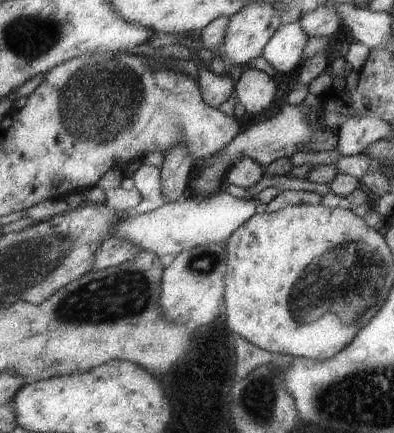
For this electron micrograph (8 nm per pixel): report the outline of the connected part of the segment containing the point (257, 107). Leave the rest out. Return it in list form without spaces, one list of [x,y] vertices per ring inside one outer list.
[[[246,65],[233,70],[236,75],[235,95],[250,114],[259,114],[262,107],[273,102],[276,82],[264,71]]]

